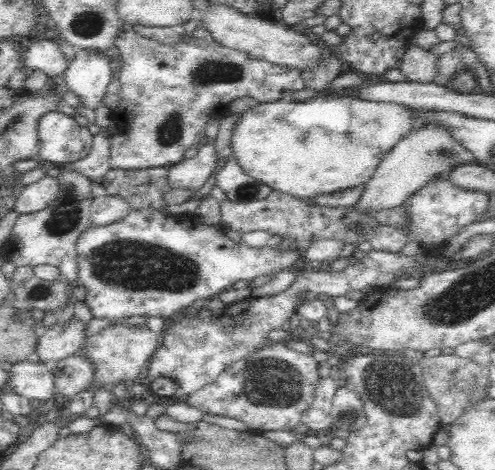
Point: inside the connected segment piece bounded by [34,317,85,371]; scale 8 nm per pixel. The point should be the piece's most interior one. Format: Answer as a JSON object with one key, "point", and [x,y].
{"point":[59,341]}

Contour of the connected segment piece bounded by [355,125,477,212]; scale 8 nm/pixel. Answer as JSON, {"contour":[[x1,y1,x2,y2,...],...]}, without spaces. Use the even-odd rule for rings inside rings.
{"contour":[[424,125,412,129,400,142,397,142,380,160,374,174,365,184,364,194,356,210,368,208,396,208,415,191,420,190,430,178,445,176,450,168,460,162,477,162,474,155,462,148,452,137,450,131,440,125]]}

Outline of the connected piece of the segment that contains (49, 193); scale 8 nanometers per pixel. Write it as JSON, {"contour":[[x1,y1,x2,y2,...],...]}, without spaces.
{"contour":[[46,175,42,180,25,185,22,194,15,198,15,211,23,216,38,212,55,204,60,196,60,185,53,177]]}

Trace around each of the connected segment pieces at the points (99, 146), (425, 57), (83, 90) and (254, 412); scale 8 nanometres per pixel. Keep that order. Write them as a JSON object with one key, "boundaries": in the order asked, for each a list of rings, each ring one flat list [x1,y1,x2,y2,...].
{"boundaries":[[[104,132,98,135,93,135,93,142,88,154,72,162,68,168,71,168,76,173,86,176,91,181,100,181,102,177,110,170,110,139]],[[412,44,405,49,404,55,400,58,398,70,408,82,432,83,432,78,436,76,437,63,437,56]],[[76,50,76,58,72,60,70,66,67,66,63,76,68,90,80,99,80,106,93,111,102,106,102,98,110,82,110,68,106,53]],[[282,342,269,343,268,346,260,347,258,351,248,352,242,360,228,364,228,368,224,368,223,372,216,376,216,380,192,392,184,402,204,414,217,414,242,421,255,433,270,430,292,431,300,424,303,414,312,405,314,392,320,380,318,363,311,353,294,351,282,345]]]}

